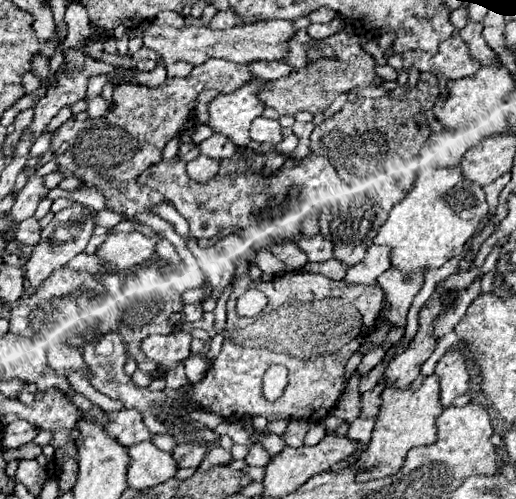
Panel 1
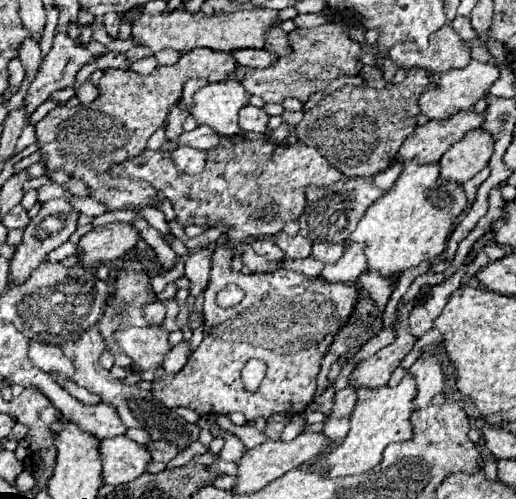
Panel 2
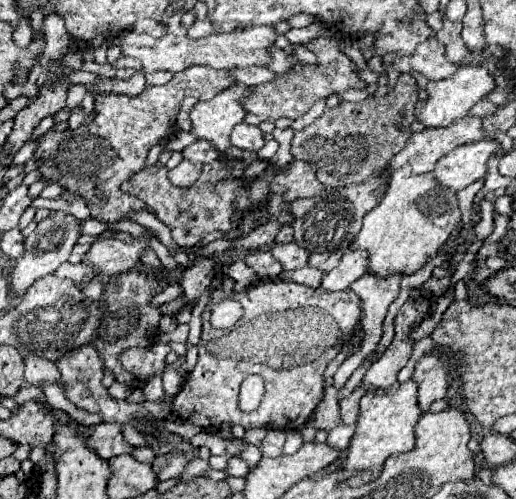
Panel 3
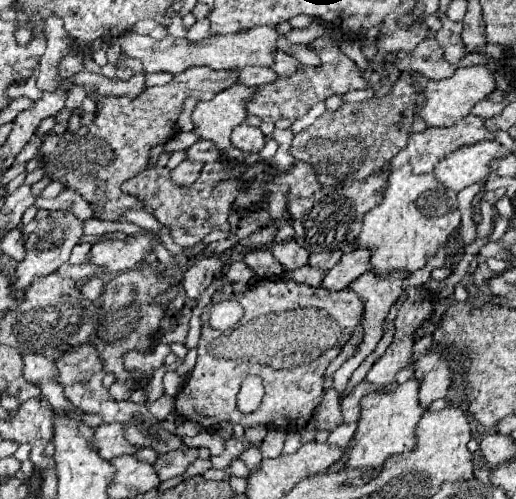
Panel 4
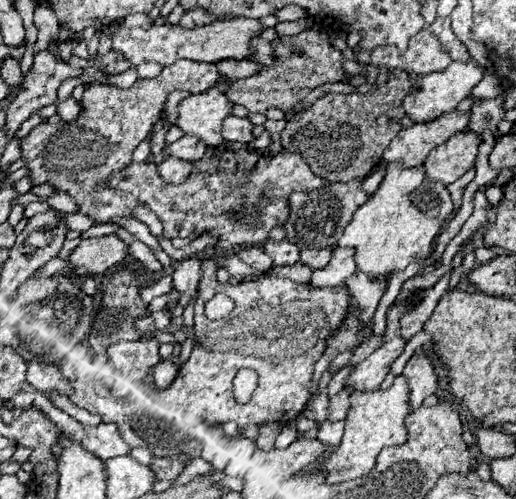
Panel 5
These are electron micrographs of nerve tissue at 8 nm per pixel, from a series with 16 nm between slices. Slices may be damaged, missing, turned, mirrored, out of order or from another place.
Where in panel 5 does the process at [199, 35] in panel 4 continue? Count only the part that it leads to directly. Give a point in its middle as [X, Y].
[200, 16]

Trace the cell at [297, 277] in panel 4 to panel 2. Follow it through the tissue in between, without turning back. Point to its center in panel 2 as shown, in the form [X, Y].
[311, 269]

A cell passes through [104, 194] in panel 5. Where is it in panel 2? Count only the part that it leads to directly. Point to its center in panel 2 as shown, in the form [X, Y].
[131, 107]

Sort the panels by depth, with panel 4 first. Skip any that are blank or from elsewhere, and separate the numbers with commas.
4, 3, 1, 5, 2

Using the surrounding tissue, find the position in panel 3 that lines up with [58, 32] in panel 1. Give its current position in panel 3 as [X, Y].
[36, 42]

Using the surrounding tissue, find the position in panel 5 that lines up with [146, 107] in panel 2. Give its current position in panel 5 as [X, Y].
[128, 120]

